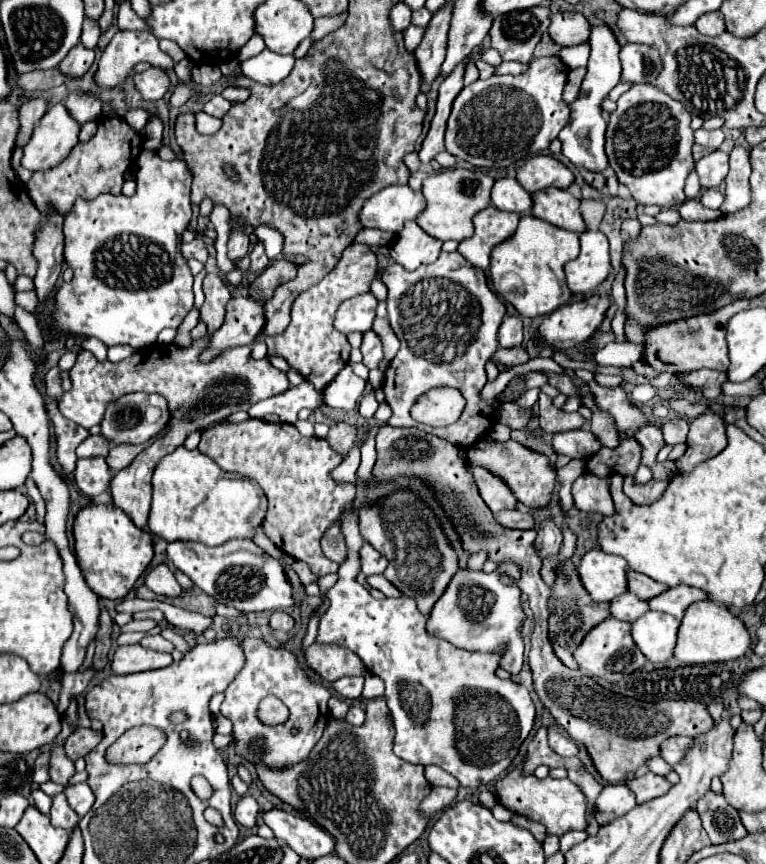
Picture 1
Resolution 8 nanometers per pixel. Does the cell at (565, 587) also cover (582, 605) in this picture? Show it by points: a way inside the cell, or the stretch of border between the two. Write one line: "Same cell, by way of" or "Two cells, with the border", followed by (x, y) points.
Same cell, by way of (575, 595)

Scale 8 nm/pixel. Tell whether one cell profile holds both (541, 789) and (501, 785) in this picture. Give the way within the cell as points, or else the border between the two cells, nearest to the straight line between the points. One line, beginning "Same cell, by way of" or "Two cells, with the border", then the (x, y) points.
Same cell, by way of (521, 791)

